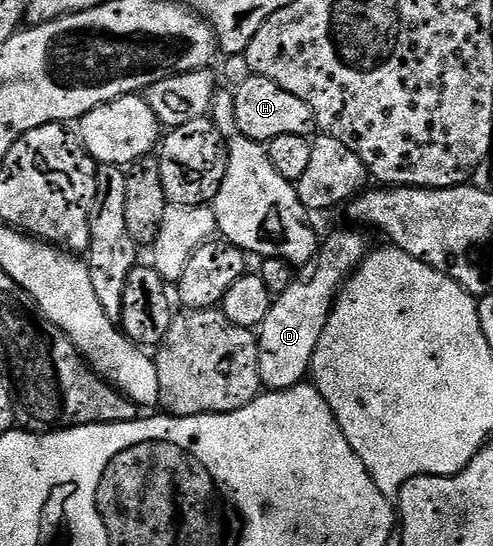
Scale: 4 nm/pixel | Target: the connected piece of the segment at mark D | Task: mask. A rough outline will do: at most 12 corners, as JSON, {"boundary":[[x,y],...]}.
{"boundary":[[335,232],[257,330],[264,389],[304,383],[335,297],[369,251]]}

